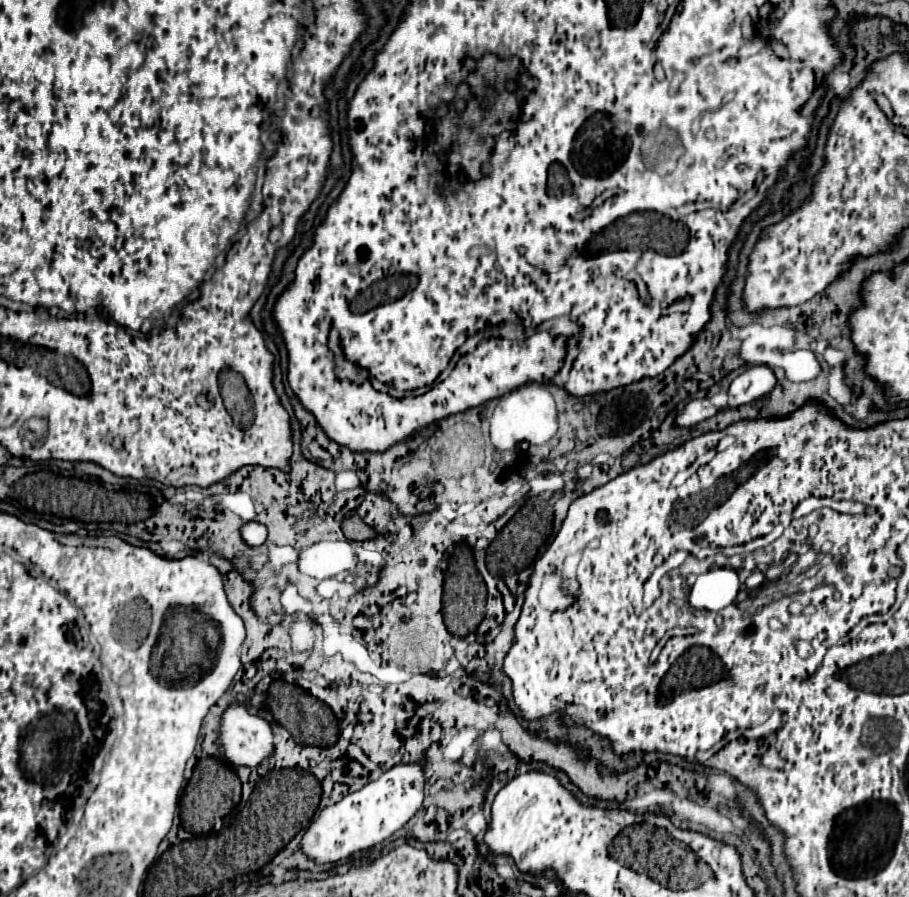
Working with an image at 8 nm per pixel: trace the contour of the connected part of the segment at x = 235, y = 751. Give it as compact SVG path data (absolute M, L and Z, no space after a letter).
M232 704L220 726L220 758L230 762L232 766L258 766L264 758L268 758L274 750L274 736L270 730L270 722L264 720L260 714L252 712L252 706L238 706Z

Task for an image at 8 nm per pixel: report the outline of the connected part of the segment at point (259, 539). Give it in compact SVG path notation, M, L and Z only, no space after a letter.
M248 522L244 528L242 528L242 538L244 542L250 546L250 548L258 548L266 542L266 526L260 524L260 522Z

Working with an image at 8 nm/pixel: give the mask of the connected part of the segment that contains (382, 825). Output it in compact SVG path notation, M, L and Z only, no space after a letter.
M426 758L396 764L394 768L384 772L376 782L370 782L362 790L344 796L338 804L324 808L318 820L304 834L302 850L320 864L336 864L340 860L348 860L358 850L368 850L384 842L396 830L400 830L422 806L426 782L424 770Z

